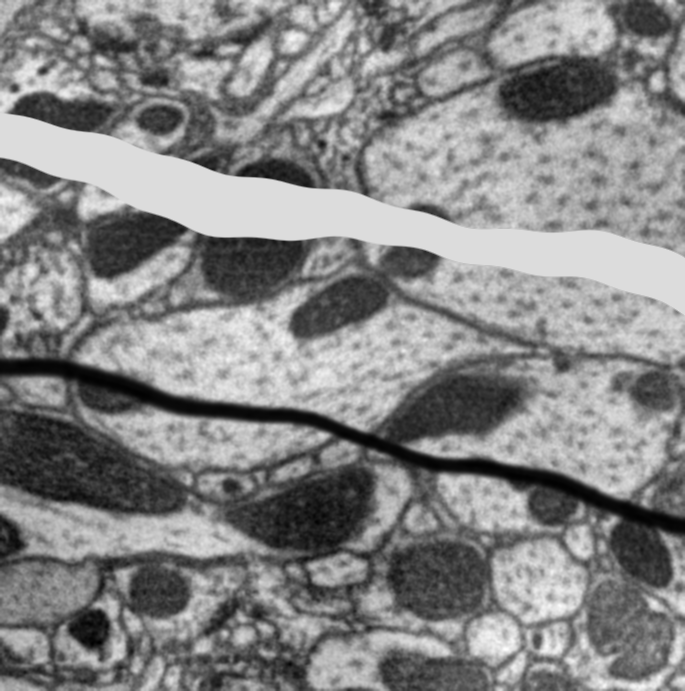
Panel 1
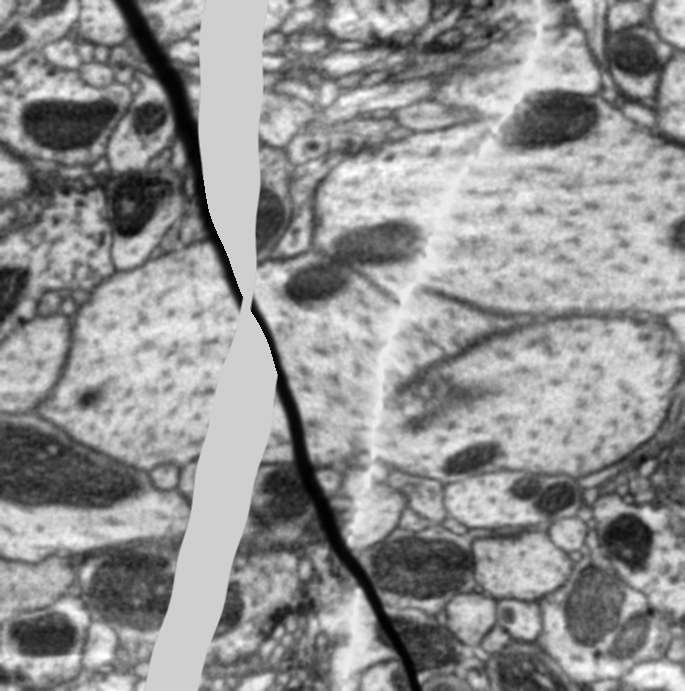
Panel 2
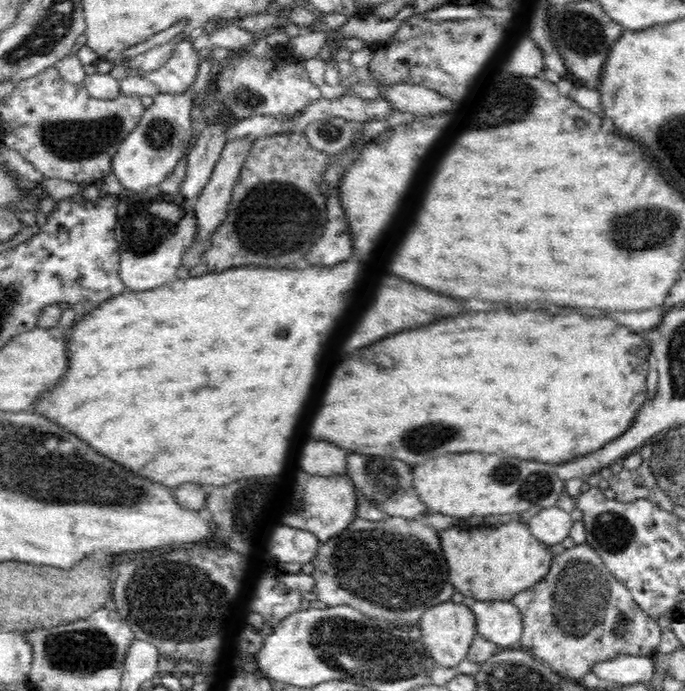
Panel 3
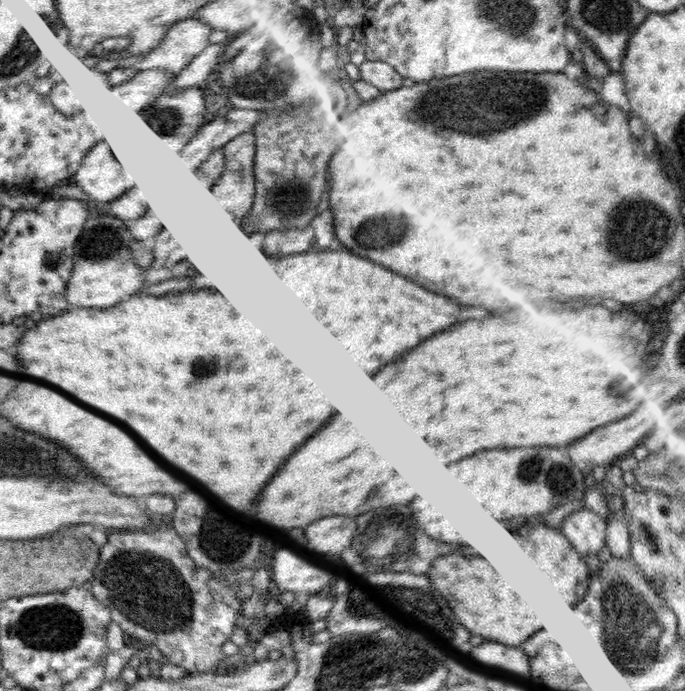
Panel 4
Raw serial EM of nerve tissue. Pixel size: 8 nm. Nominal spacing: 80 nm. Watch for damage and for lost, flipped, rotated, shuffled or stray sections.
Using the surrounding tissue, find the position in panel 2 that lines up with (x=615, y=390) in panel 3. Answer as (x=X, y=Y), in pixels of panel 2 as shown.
(x=637, y=394)

